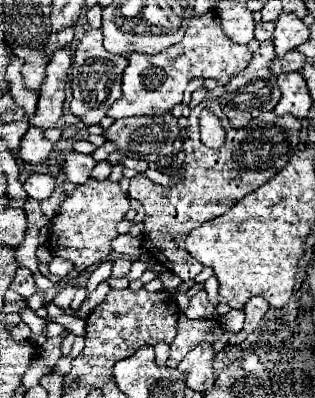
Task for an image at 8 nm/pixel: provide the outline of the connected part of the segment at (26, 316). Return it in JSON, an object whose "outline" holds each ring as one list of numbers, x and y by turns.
{"outline":[[26,308,20,312,22,320,32,328,32,334,30,334,30,340,36,344,36,346,42,346,46,340,48,340,48,334,46,334,46,320,44,318,38,318,34,314,34,310]]}

